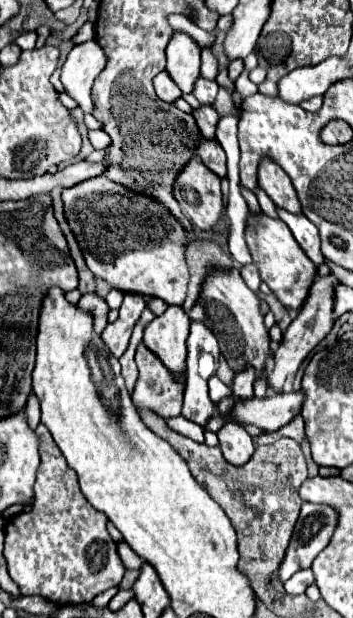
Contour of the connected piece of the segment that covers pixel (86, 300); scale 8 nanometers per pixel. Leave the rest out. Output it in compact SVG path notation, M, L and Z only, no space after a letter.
M90 293L90 295L82 295L80 301L78 301L78 309L82 311L88 311L92 313L92 319L94 319L94 331L96 333L102 333L104 327L106 327L106 317L108 317L108 305L102 297Z

